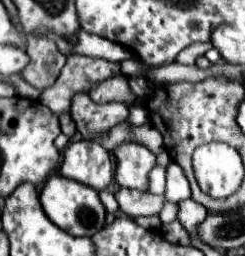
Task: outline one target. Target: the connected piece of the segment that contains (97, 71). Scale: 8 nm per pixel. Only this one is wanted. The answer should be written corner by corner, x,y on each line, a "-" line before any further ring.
75,53
75,55
67,57
67,63
65,63
59,79
41,93
39,101
45,107
49,107
55,117
59,117
63,113
69,113
71,97
77,91
87,93
91,89
91,85
95,85
103,79
109,79
117,73
121,73
119,63

